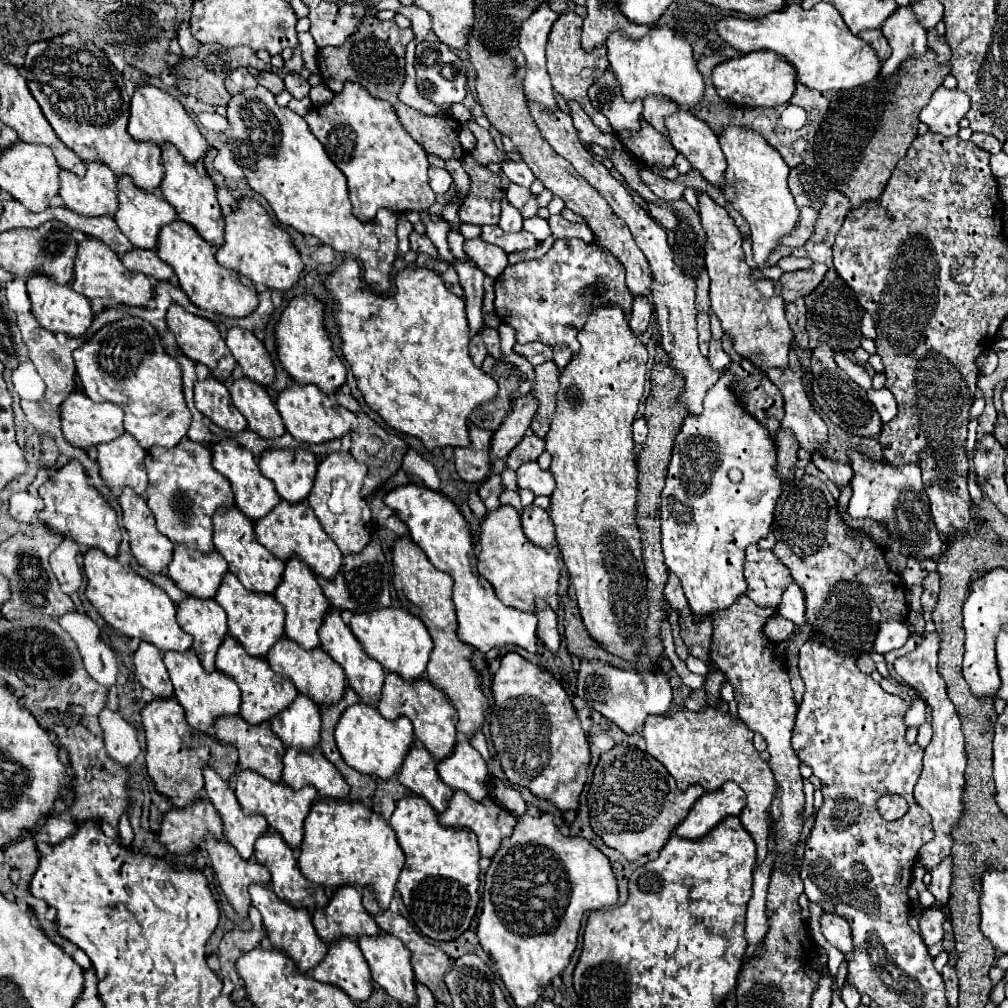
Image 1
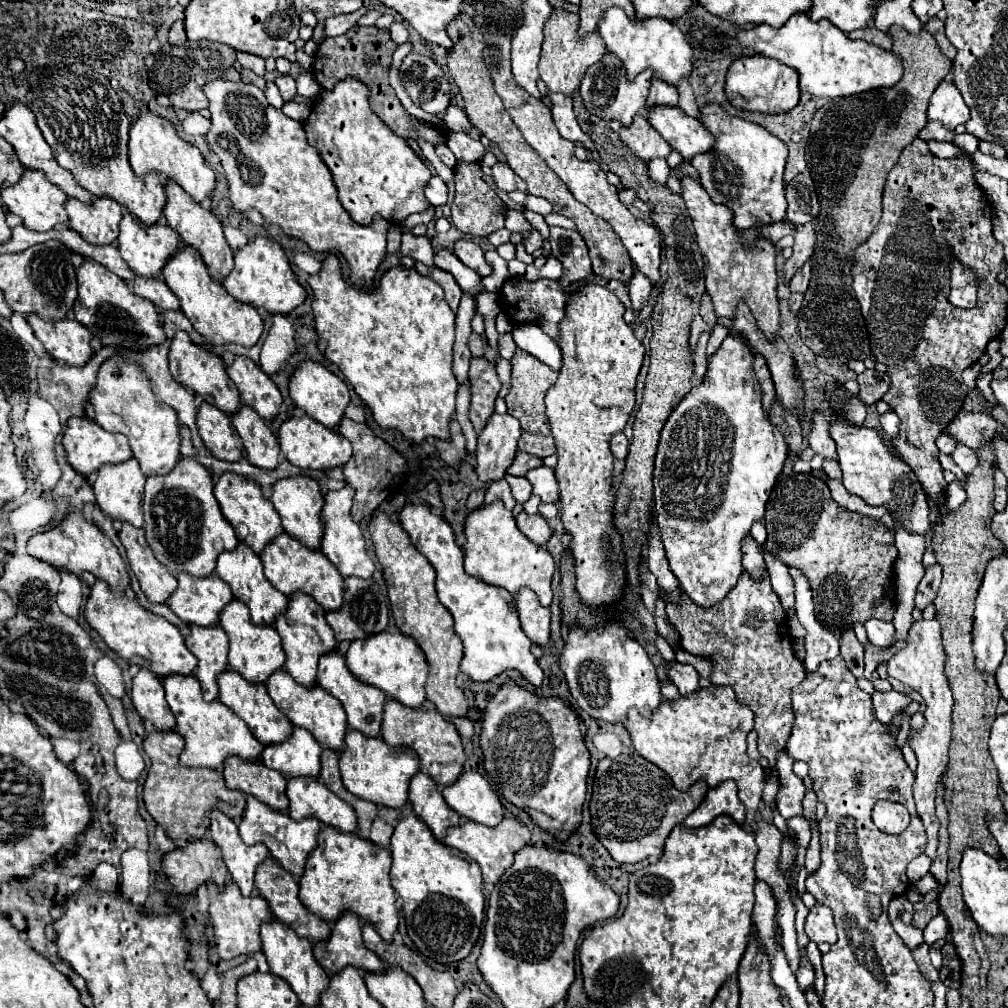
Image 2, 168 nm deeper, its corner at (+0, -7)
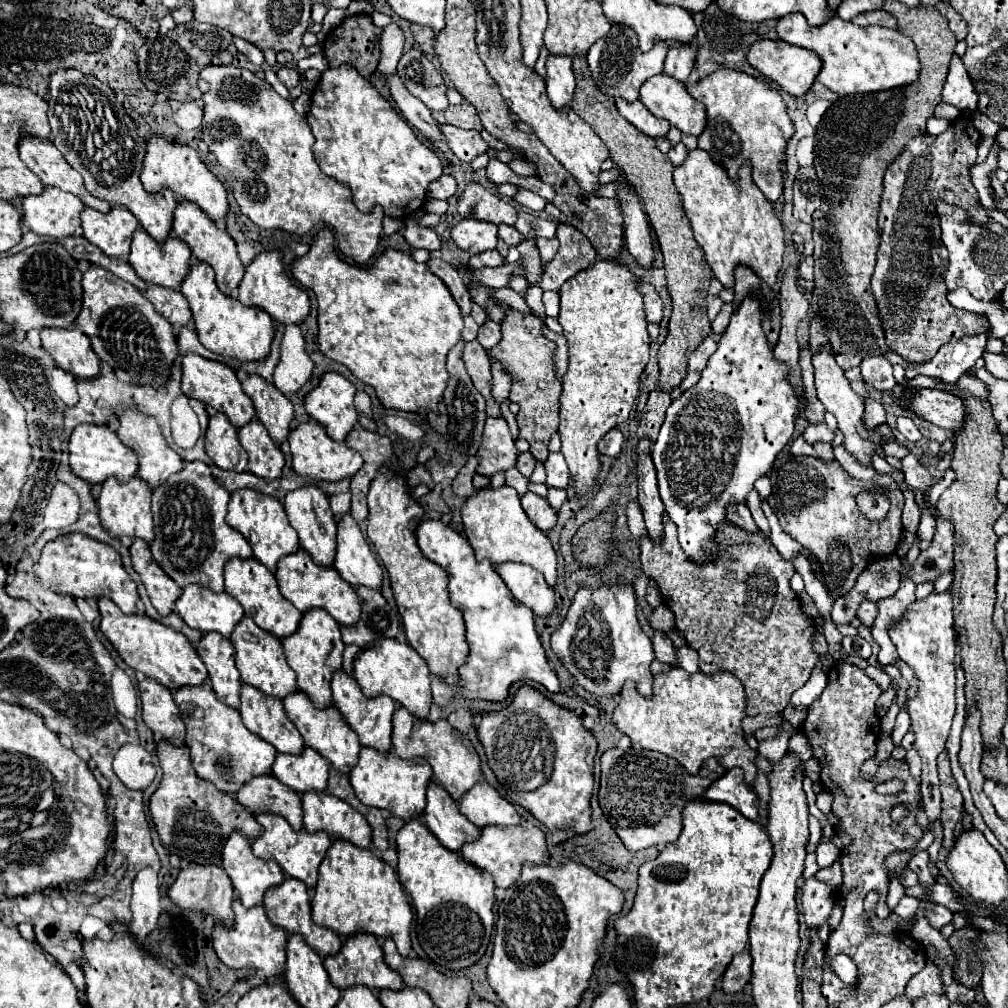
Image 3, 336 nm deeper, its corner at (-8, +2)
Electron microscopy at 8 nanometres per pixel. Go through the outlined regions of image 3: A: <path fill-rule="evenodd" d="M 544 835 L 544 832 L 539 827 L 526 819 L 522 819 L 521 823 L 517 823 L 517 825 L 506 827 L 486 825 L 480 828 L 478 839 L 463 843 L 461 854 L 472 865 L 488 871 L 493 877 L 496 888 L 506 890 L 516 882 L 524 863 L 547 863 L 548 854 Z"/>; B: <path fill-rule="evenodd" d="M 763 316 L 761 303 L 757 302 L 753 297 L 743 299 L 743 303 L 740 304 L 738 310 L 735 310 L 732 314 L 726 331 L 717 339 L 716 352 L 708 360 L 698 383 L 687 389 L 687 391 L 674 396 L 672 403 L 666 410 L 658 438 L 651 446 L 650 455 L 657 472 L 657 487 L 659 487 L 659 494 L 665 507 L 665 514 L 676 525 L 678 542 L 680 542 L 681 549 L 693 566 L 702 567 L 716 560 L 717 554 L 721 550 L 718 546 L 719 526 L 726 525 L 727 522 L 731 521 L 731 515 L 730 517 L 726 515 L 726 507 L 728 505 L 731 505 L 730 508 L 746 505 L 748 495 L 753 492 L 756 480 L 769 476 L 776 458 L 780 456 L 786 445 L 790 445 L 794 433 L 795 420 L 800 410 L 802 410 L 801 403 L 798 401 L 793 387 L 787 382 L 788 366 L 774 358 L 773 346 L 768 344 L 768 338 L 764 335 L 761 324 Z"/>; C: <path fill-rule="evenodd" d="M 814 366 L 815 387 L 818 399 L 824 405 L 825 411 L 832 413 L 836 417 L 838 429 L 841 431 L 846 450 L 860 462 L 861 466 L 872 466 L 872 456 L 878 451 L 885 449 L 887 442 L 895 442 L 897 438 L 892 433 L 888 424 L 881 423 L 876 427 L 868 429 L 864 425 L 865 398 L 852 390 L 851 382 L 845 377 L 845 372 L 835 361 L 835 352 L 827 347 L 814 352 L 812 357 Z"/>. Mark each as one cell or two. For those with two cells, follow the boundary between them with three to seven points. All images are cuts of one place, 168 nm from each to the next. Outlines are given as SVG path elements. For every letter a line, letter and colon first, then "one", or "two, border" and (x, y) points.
A: one
B: one
C: one

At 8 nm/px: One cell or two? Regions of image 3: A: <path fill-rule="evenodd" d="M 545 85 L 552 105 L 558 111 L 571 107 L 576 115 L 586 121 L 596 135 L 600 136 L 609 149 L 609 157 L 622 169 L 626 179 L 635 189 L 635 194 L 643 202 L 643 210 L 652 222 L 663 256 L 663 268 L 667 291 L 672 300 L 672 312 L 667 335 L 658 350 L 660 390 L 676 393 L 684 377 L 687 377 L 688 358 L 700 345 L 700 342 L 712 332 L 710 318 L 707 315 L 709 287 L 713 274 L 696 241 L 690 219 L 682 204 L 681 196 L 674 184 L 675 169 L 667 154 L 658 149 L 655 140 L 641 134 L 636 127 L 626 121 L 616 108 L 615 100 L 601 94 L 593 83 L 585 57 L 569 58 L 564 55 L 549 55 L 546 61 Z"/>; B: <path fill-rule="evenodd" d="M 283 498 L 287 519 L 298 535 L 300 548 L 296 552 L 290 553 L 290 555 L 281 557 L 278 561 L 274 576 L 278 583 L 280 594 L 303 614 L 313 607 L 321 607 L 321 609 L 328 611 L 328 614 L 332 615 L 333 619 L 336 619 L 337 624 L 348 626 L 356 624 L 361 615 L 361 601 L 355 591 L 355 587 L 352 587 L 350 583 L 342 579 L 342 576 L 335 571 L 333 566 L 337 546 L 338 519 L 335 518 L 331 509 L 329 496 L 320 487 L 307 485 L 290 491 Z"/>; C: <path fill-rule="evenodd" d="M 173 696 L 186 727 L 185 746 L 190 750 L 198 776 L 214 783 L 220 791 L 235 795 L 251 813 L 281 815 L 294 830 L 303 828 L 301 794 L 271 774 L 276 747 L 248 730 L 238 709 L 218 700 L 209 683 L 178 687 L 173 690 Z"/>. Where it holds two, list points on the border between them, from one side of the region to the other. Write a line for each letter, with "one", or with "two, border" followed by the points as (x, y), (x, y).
A: two, border (572, 58), (571, 69), (575, 89), (570, 106)
B: two, border (300, 548), (303, 548), (319, 564), (332, 566)
C: two, border (270, 774), (255, 774), (235, 794)

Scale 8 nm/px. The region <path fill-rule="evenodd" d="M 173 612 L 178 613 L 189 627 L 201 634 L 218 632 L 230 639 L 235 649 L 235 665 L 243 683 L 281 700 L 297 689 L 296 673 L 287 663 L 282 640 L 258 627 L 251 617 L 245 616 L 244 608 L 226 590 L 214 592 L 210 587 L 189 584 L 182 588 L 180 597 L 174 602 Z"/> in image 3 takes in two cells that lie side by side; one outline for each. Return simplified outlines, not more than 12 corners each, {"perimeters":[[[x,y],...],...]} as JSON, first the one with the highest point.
{"perimeters":[[[182,588],[173,612],[201,634],[231,637],[245,617],[226,590]],[[251,617],[229,639],[243,683],[281,700],[297,689],[282,640]]]}

